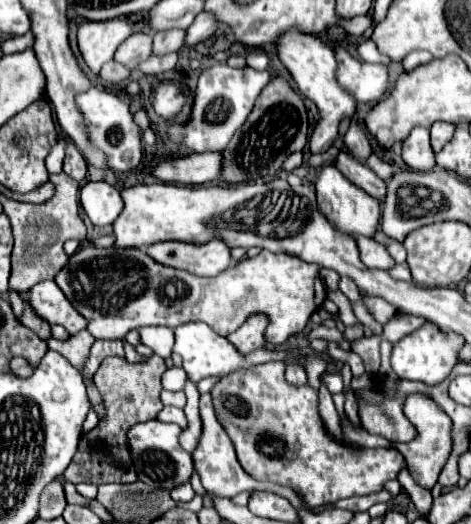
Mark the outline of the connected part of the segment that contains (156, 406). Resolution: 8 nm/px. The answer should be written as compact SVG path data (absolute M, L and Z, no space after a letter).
M151 355L147 357L145 361L141 361L141 367L137 363L129 363L125 357L107 357L103 359L103 363L99 365L97 373L93 375L95 379L95 385L103 397L103 403L105 403L105 409L107 409L107 415L105 415L105 421L101 421L91 433L83 435L81 441L79 441L79 451L75 453L71 465L67 467L65 471L65 481L69 483L95 483L95 485L101 485L101 483L133 483L137 481L137 473L133 469L133 463L131 463L131 457L129 457L129 449L125 445L125 433L131 425L135 423L143 423L143 421L149 421L149 419L155 419L157 413L163 409L163 403L159 399L159 393L161 393L161 375L165 371L165 361L157 355Z

